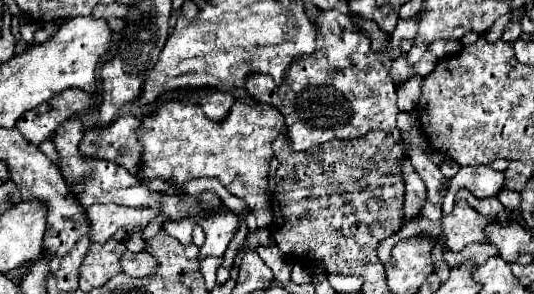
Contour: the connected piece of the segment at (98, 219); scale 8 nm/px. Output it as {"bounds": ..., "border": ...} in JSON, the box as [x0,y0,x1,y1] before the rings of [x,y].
{"bounds":[87,204,159,244],"border":[[[93,204],[91,208],[87,208],[87,216],[91,222],[89,228],[91,242],[105,244],[119,228],[127,232],[143,230],[157,214],[159,208],[127,208],[117,204]]]}

